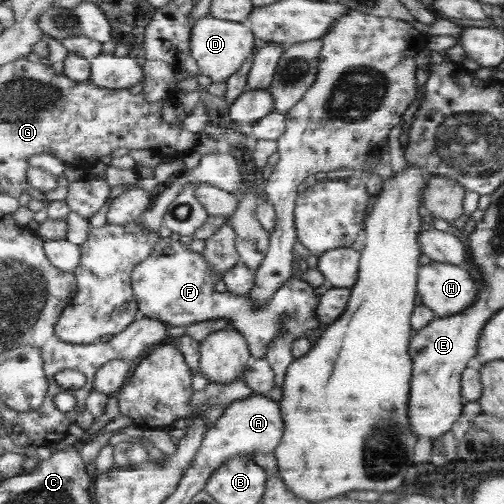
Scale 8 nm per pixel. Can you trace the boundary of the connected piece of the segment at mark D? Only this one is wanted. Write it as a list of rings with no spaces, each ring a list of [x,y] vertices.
[[[207,14],[192,24],[191,52],[197,63],[198,74],[206,76],[211,82],[225,82],[244,65],[245,60],[253,57],[256,38],[247,24],[213,18]]]

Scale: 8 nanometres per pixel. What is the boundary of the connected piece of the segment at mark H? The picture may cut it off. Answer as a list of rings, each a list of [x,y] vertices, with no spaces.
[[[433,261],[425,266],[419,265],[416,294],[421,298],[421,305],[431,309],[437,318],[448,317],[467,309],[467,306],[473,306],[477,292],[479,292],[477,283],[464,267]]]

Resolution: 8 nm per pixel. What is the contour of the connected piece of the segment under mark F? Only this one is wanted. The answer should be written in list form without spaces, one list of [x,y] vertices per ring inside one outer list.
[[[160,237],[154,252],[135,267],[134,292],[138,296],[139,310],[147,318],[160,320],[171,327],[225,319],[227,327],[245,336],[253,360],[264,358],[267,343],[277,334],[291,334],[293,338],[310,340],[316,336],[316,330],[323,327],[315,318],[315,306],[319,302],[319,296],[313,292],[315,288],[297,276],[289,277],[261,307],[257,307],[251,297],[235,298],[227,293],[215,292],[217,278],[211,274],[201,253],[193,252],[189,245],[173,238]]]

